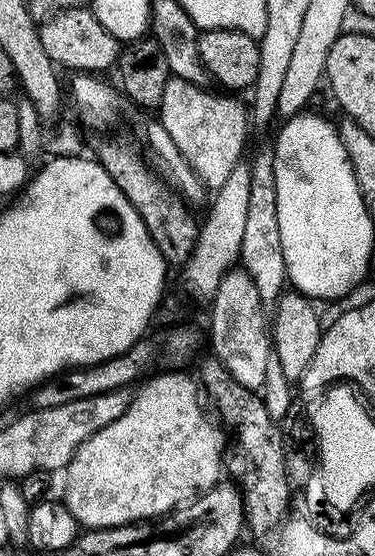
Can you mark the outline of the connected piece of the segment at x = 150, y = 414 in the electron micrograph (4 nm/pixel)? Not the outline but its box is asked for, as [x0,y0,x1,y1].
[63,373,223,530]

